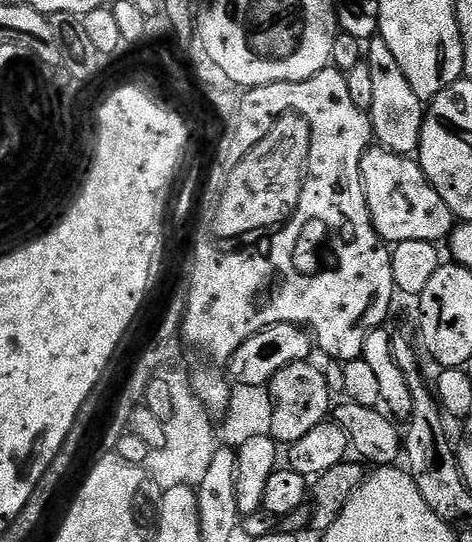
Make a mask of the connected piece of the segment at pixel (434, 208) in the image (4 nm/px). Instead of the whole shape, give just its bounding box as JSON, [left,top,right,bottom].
[361,147,455,245]

